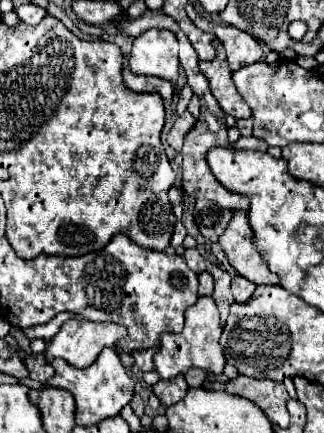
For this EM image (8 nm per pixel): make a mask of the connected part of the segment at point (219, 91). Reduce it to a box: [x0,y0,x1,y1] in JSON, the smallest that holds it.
[199,46,251,118]

